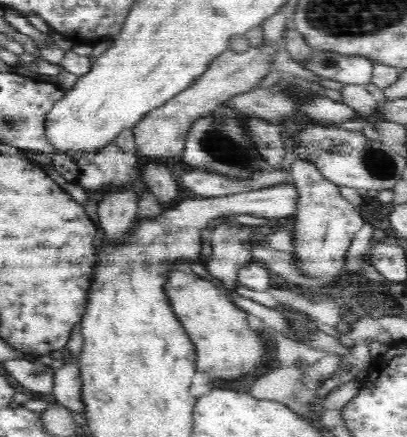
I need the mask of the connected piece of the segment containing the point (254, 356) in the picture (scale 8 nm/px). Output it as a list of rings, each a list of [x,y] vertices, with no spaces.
[[[176,271],[169,276],[167,285],[164,285],[164,291],[170,300],[172,310],[180,320],[182,327],[186,330],[188,336],[192,341],[196,341],[196,367],[202,373],[208,373],[211,379],[218,377],[218,379],[236,379],[238,375],[250,373],[256,367],[262,365],[264,361],[264,353],[266,353],[266,339],[254,331],[250,331],[250,327],[246,325],[246,317],[248,312],[236,307],[232,303],[232,296],[224,293],[224,289],[218,286],[215,281],[208,279],[200,279],[200,276],[194,273],[182,273]]]

